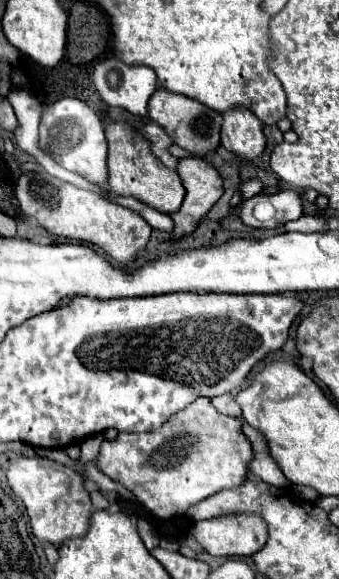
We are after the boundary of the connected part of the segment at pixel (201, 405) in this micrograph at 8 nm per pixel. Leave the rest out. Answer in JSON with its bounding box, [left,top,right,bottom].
[97,398,253,514]

